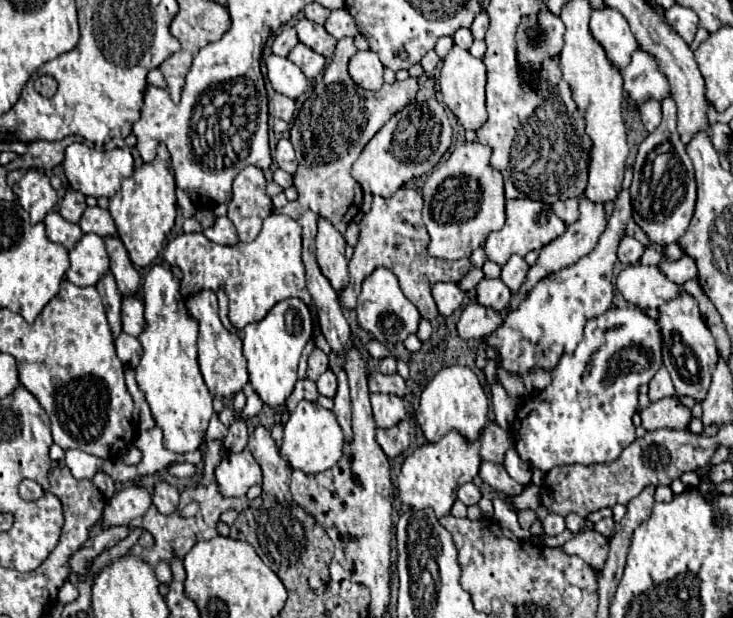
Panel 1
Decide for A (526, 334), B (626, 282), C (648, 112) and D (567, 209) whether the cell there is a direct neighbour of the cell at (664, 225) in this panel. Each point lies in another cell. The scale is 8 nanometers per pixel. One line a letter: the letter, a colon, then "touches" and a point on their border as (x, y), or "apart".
A: touches (631, 203)
B: apart
C: touches (661, 117)
D: apart

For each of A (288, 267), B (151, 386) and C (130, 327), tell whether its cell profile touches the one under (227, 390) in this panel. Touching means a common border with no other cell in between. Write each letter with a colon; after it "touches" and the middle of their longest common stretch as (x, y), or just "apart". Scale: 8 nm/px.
A: touches (201, 291)
B: touches (197, 347)
C: apart

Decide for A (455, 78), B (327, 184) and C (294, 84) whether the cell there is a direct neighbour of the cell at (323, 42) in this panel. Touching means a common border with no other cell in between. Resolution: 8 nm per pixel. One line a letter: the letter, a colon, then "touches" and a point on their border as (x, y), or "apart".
A: apart
B: touches (334, 50)
C: apart

